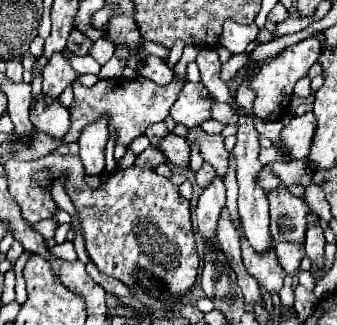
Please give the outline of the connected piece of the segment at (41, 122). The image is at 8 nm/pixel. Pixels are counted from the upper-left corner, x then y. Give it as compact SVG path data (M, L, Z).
M39 94L31 110L31 122L35 128L49 132L53 138L63 138L63 134L69 130L69 110L57 100L45 104L43 94Z

